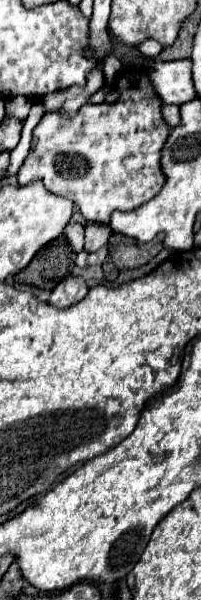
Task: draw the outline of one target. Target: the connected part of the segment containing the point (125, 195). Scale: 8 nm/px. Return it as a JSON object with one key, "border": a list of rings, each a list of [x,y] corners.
{"border":[[[123,72],[115,80],[115,94],[119,94],[119,98],[111,104],[85,104],[73,118],[61,118],[59,112],[47,112],[33,130],[29,156],[17,172],[19,184],[29,186],[35,180],[41,180],[49,192],[71,200],[87,222],[99,224],[109,224],[115,210],[129,212],[155,198],[165,184],[161,148],[171,134],[171,126],[161,112],[163,100],[157,96],[147,72]]]}

